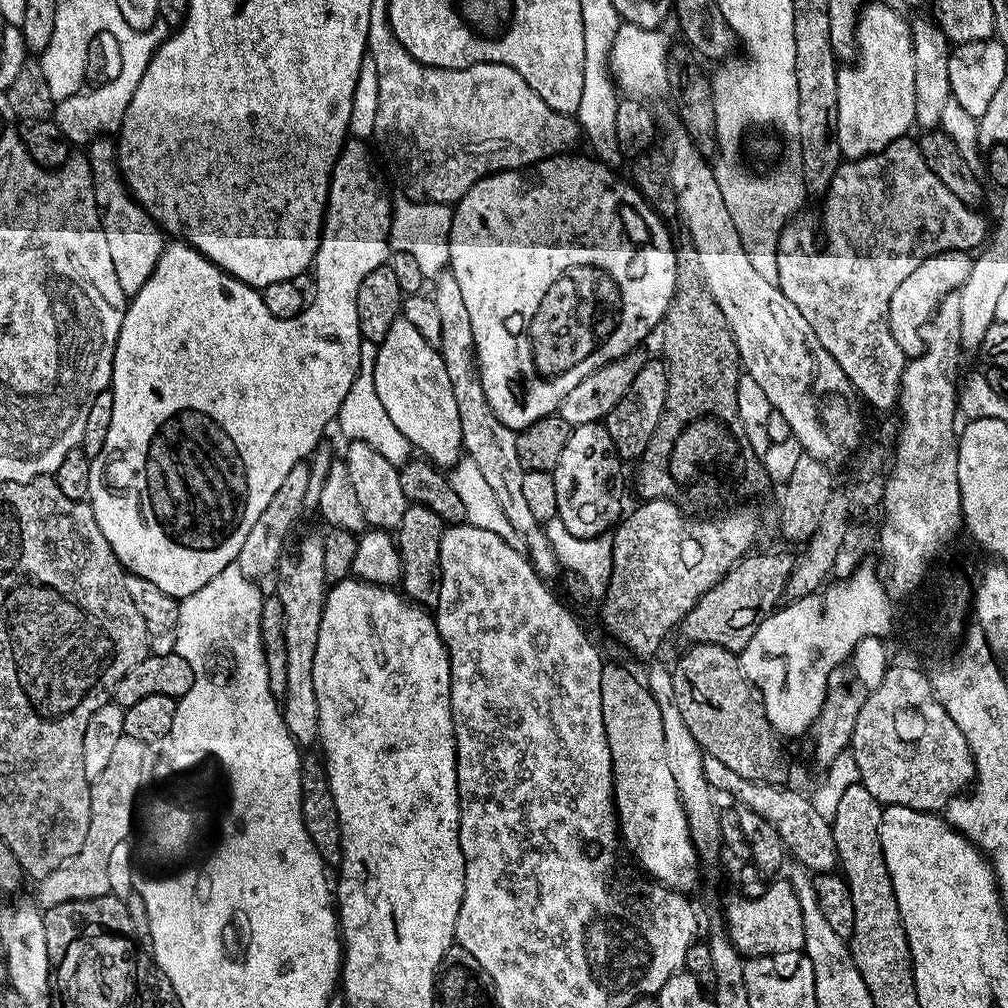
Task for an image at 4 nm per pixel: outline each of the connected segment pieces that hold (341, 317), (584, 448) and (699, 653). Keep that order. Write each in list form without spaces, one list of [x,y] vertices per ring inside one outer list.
[[[355,138],[344,141],[334,162],[328,187],[328,205],[324,211],[324,230],[320,234],[320,248],[316,251],[314,261],[316,293],[310,296],[304,311],[294,318],[274,318],[274,314],[266,310],[266,302],[262,302],[257,289],[223,272],[198,249],[183,242],[165,243],[154,274],[150,274],[150,278],[146,278],[146,286],[142,286],[142,290],[138,290],[138,294],[127,301],[112,359],[110,391],[114,394],[114,410],[110,414],[110,431],[106,434],[106,446],[102,446],[102,450],[91,457],[87,503],[92,505],[94,518],[98,526],[102,526],[102,534],[106,534],[106,542],[110,542],[114,554],[120,559],[120,565],[131,575],[154,582],[154,586],[158,586],[158,590],[165,594],[177,598],[194,594],[194,590],[202,590],[202,586],[206,586],[214,574],[222,574],[226,566],[236,562],[238,550],[242,550],[242,542],[246,542],[246,534],[250,534],[254,521],[262,515],[264,505],[270,502],[270,498],[274,498],[286,474],[290,474],[296,464],[307,461],[321,447],[324,427],[339,417],[342,402],[346,402],[346,394],[350,394],[350,386],[354,386],[354,378],[360,372],[362,337],[358,326],[358,286],[362,286],[362,278],[366,278],[370,270],[385,267],[390,255],[388,232],[392,229],[394,200],[388,197],[385,177],[382,172],[380,177],[379,171],[377,157],[365,141]]]
[[[603,423],[577,424],[572,429],[570,439],[566,441],[566,450],[562,450],[562,458],[558,458],[558,466],[552,472],[554,490],[558,493],[558,510],[570,534],[580,539],[594,539],[607,533],[621,519],[620,507],[624,504],[624,472],[619,454],[614,450],[614,442],[610,442],[610,434]]]
[[[693,644],[685,649],[672,668],[672,677],[674,698],[690,734],[694,734],[705,753],[742,774],[742,778],[787,785],[788,760],[780,745],[781,737],[770,726],[760,689],[746,678],[741,657],[713,644]]]

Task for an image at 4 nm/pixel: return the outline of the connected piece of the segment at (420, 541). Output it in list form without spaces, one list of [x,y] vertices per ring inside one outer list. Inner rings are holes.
[[[409,504],[406,514],[402,514],[402,522],[394,530],[396,547],[400,549],[399,587],[407,599],[425,610],[435,609],[437,602],[440,601],[442,586],[440,543],[445,527],[444,520],[438,518],[434,510],[426,510],[426,506]]]

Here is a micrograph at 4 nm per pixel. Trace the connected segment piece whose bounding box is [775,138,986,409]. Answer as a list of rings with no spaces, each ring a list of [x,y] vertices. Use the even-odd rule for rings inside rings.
[[[908,138],[895,140],[893,144],[886,146],[881,152],[876,152],[872,156],[841,162],[830,182],[826,195],[823,197],[823,200],[825,199],[824,248],[820,248],[816,252],[815,246],[812,245],[811,230],[799,228],[796,222],[785,224],[784,229],[780,231],[780,241],[777,242],[777,278],[775,283],[780,285],[782,294],[786,294],[786,298],[790,298],[790,302],[794,302],[794,306],[798,306],[802,318],[806,318],[806,322],[810,322],[814,334],[818,334],[818,342],[822,342],[822,346],[826,346],[826,350],[832,355],[834,362],[838,362],[838,366],[842,366],[846,378],[850,378],[857,393],[867,403],[869,400],[876,408],[895,409],[897,407],[900,399],[900,383],[906,363],[906,357],[902,354],[898,342],[894,342],[894,334],[890,334],[890,298],[894,298],[894,290],[898,290],[898,286],[902,286],[904,279],[913,270],[918,270],[918,266],[922,266],[922,262],[926,258],[937,256],[939,252],[968,252],[976,247],[979,249],[986,240],[984,220],[976,213],[977,209],[961,202],[957,196],[950,194],[950,190],[946,190],[946,186],[942,186],[942,182],[938,182],[938,178],[932,173],[930,166],[926,166],[919,147],[913,141],[911,144],[910,141],[911,139]]]

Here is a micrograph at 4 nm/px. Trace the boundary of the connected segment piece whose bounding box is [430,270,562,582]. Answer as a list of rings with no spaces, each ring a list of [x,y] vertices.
[[[445,270],[435,277],[436,284],[430,289],[430,295],[438,306],[439,318],[442,321],[441,338],[438,343],[442,362],[446,362],[446,375],[450,377],[450,386],[454,390],[454,399],[458,402],[458,422],[462,422],[462,442],[466,456],[478,466],[479,472],[486,478],[487,485],[494,490],[502,511],[510,520],[517,534],[525,540],[528,561],[545,582],[552,582],[562,572],[562,567],[555,552],[547,540],[542,521],[534,518],[528,503],[522,498],[522,478],[524,467],[518,462],[516,432],[508,428],[490,410],[486,402],[486,390],[482,390],[480,367],[476,365],[476,347],[474,330],[470,330],[470,314],[466,310],[466,301],[462,299],[462,290],[458,290],[458,278],[451,270]]]

